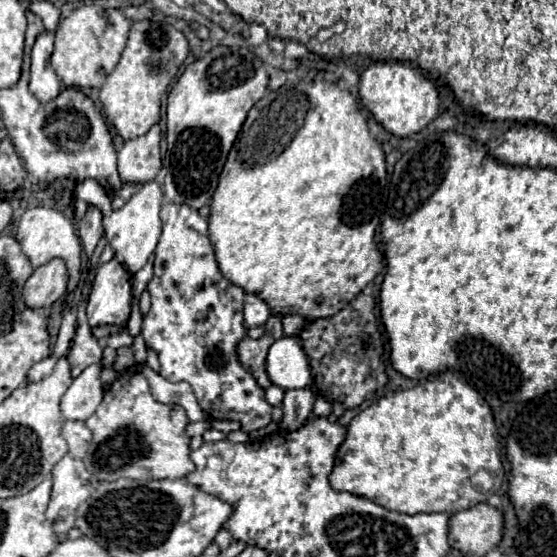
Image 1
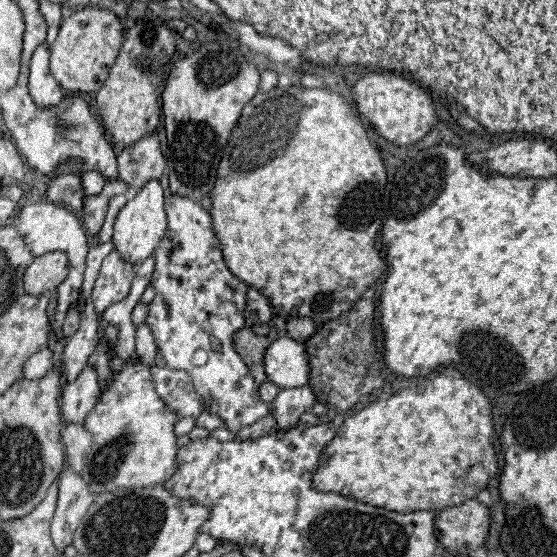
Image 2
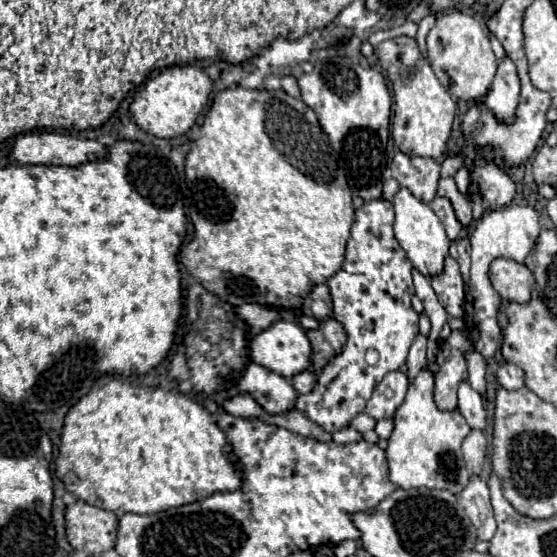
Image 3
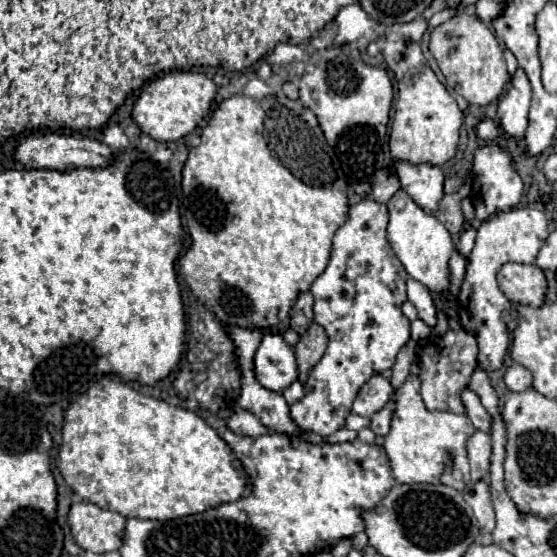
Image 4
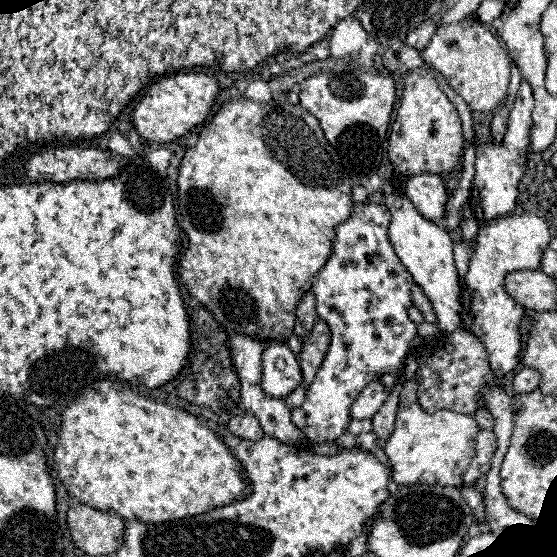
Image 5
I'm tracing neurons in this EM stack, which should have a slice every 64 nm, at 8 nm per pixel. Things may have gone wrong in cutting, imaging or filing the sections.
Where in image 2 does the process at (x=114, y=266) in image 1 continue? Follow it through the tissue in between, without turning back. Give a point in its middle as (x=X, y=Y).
(x=114, y=277)

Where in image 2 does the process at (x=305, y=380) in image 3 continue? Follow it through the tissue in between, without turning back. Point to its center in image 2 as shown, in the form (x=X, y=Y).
(x=268, y=391)

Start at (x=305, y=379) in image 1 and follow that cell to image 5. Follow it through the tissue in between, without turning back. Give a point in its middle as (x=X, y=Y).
(x=280, y=372)

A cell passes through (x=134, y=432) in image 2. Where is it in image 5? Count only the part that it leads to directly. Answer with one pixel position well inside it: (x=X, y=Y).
(x=436, y=447)

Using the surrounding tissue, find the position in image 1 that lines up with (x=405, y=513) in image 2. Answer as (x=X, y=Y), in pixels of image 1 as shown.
(x=414, y=517)

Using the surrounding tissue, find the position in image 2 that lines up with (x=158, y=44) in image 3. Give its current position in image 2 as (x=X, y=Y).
(x=401, y=50)

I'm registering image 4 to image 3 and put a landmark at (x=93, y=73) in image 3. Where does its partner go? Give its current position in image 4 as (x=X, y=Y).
(x=90, y=67)

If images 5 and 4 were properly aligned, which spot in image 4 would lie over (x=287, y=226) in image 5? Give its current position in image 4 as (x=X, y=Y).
(x=290, y=233)

